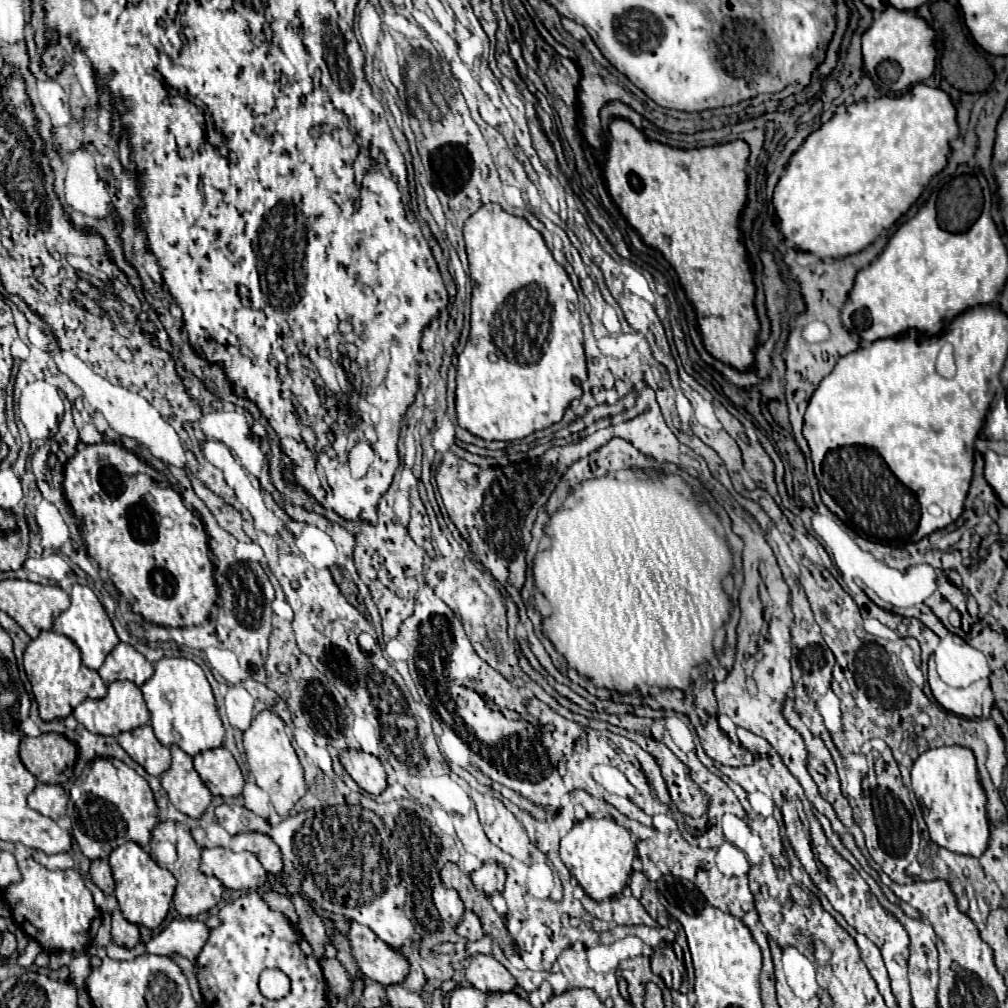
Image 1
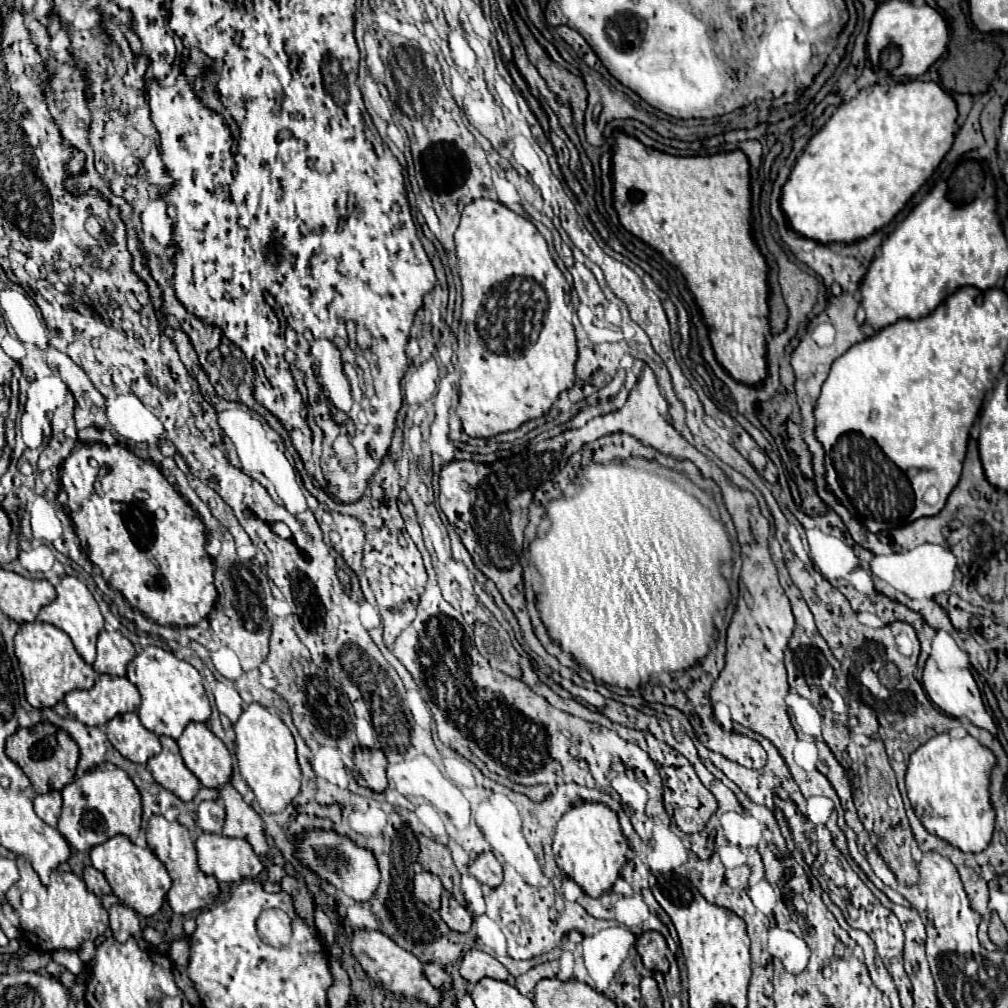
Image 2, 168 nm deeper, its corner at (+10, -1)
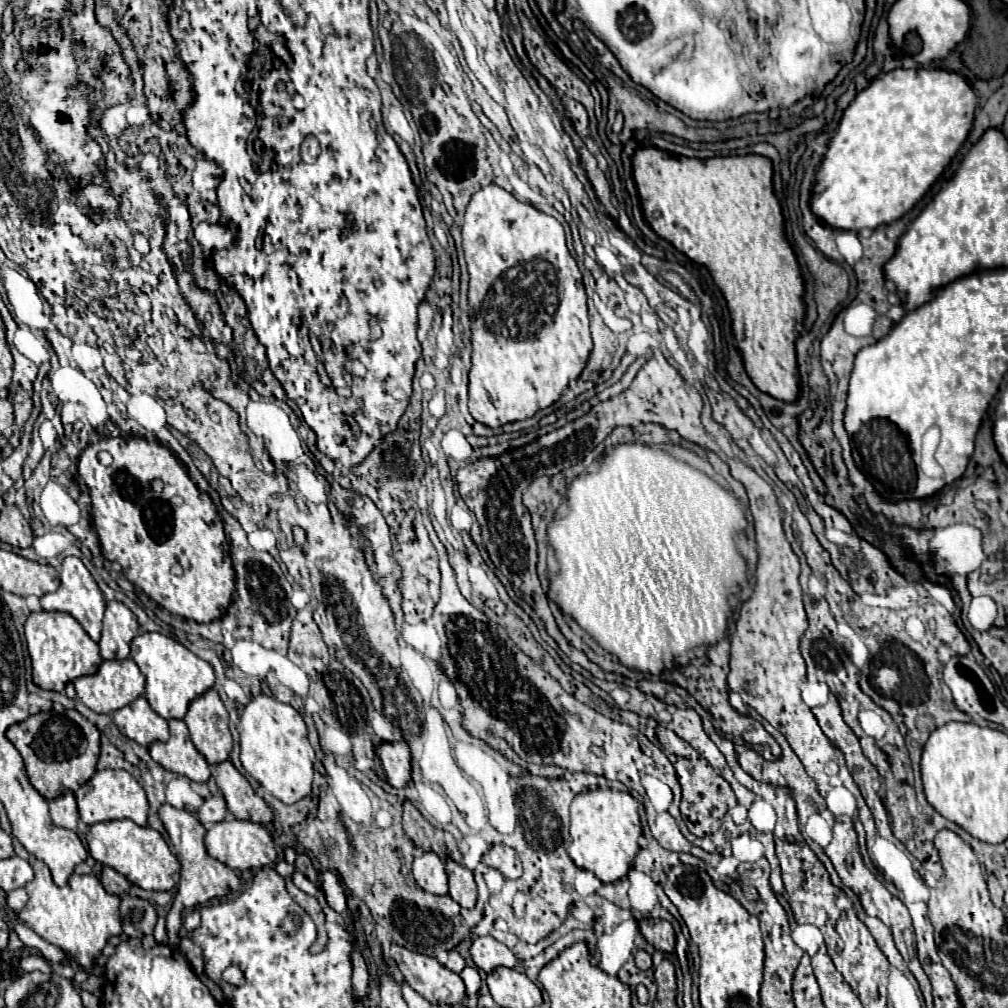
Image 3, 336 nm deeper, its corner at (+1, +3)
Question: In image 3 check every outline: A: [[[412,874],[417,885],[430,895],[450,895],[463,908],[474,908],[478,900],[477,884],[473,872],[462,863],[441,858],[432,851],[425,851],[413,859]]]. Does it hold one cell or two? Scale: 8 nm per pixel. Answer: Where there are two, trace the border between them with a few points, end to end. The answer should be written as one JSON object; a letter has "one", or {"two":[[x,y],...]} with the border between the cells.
{"A":{"two":[[444,861],[447,878],[448,894]]}}

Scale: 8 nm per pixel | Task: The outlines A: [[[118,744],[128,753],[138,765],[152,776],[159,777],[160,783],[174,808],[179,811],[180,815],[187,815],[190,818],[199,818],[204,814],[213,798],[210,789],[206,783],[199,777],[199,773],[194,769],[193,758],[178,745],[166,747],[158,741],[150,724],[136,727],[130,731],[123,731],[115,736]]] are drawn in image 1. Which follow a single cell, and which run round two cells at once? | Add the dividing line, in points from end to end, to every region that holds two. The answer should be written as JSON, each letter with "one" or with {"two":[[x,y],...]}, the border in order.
{"A":{"two":[[169,748],[169,766],[158,776]]}}

